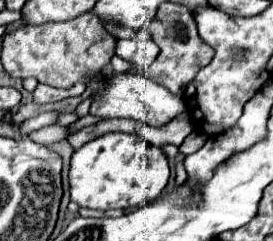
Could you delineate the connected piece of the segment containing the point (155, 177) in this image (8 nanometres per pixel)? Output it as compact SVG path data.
M111 132L77 148L69 164L71 200L81 208L111 210L137 208L161 196L169 180L167 158L161 148L147 144L139 134Z

